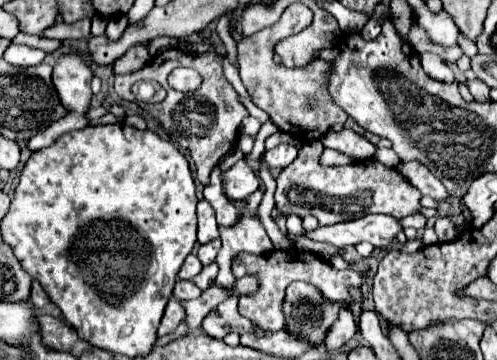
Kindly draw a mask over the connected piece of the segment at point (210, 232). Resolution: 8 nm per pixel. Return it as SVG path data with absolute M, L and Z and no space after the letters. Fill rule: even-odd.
M208 200L198 202L198 242L206 244L210 240L216 240L220 236L214 208L208 204Z

